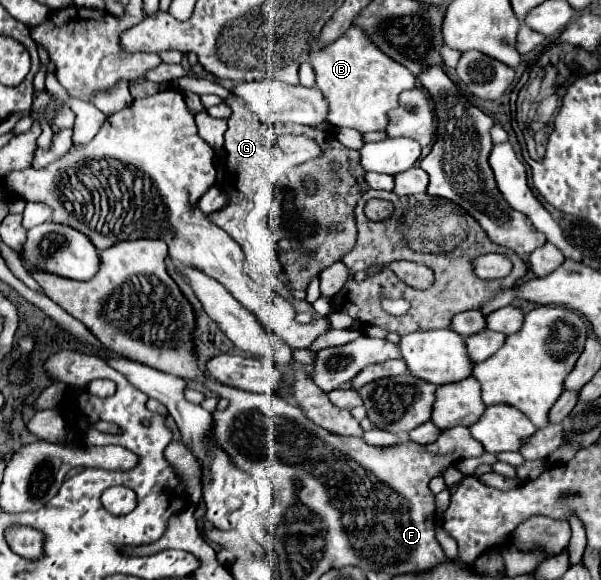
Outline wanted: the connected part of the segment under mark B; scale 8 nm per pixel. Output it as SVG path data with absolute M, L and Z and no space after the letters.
M351 25L337 41L325 47L313 45L309 61L317 75L317 87L329 101L327 121L335 127L351 127L361 133L385 131L387 111L397 107L399 93L415 87L413 73L377 49L359 25Z

